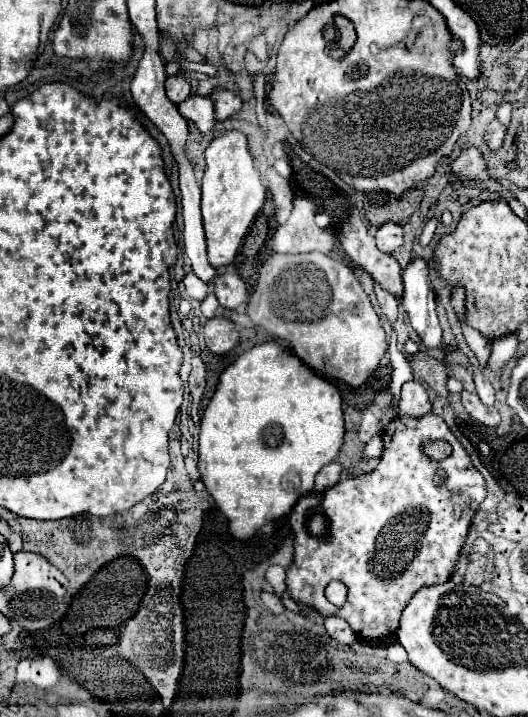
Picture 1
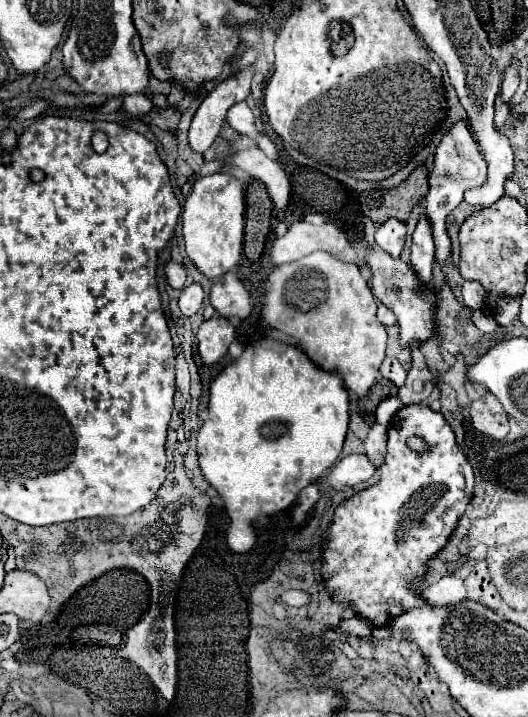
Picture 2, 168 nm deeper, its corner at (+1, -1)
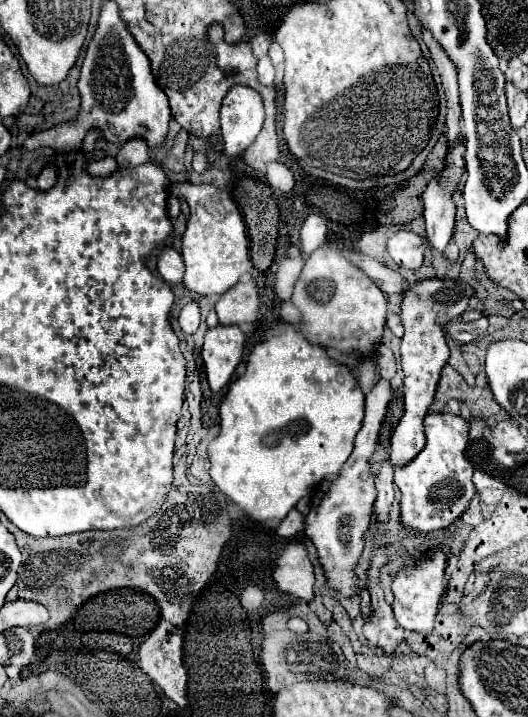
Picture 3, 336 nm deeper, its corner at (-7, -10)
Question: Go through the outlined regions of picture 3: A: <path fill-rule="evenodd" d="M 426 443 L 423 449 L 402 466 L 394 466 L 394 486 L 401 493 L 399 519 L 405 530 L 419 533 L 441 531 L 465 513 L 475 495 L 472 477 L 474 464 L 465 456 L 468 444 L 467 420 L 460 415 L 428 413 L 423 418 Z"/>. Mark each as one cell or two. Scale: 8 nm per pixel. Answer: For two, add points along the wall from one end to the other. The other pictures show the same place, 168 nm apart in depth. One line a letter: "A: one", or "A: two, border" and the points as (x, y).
A: one

